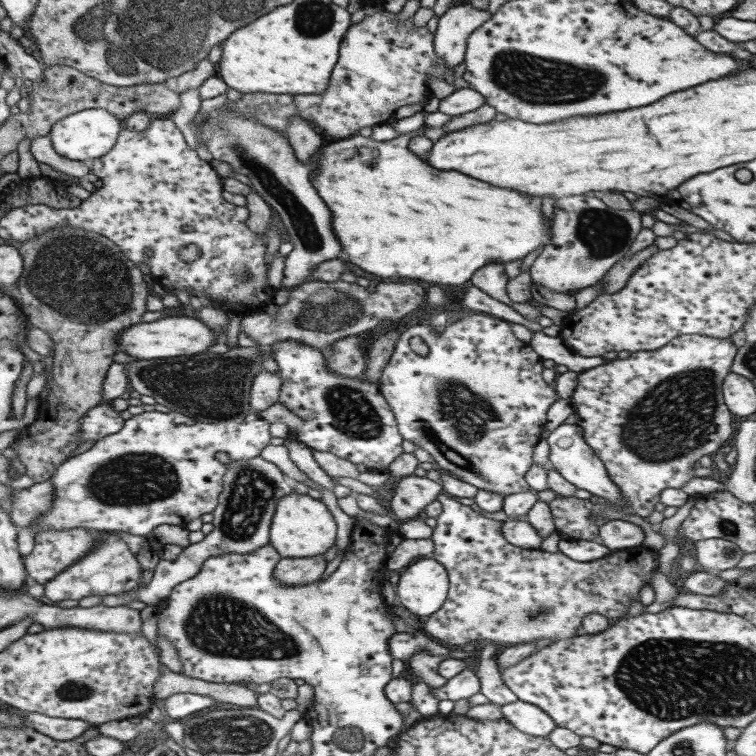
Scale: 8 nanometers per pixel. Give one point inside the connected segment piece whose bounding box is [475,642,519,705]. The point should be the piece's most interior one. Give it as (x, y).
(492, 686)

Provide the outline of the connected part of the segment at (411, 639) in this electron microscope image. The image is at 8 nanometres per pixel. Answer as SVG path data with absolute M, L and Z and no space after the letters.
M418 630L414 635L396 633L389 639L390 656L394 659L406 660L412 657L416 651L430 651L432 655L450 655L449 647L440 645L437 641Z

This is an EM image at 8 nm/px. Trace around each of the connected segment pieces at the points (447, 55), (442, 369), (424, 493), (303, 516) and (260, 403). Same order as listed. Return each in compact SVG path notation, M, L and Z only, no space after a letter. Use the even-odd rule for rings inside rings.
M469 3L450 6L450 9L440 16L438 27L433 33L437 60L446 68L462 64L470 34L482 27L491 16L487 8L479 10Z
M476 312L472 315L466 315L460 320L447 324L444 331L439 333L435 331L429 323L420 323L408 328L398 337L398 341L394 345L394 350L391 353L390 361L387 362L383 369L382 377L379 379L379 390L388 402L394 413L395 420L403 439L408 439L412 444L427 450L434 458L434 464L437 468L443 468L450 475L473 484L477 490L492 492L502 497L512 494L524 493L529 491L530 486L525 479L527 470L533 465L532 454L535 446L541 441L541 434L544 429L544 424L547 424L547 414L550 406L558 400L558 396L554 390L554 386L548 385L542 378L544 366L543 360L540 359L538 353L522 340L519 340L512 330L510 324L504 319L498 319L494 316L485 313ZM410 338L422 338L428 345L428 353L426 356L418 356L410 347Z
M415 474L395 479L391 483L390 510L397 520L423 518L424 508L436 499L435 482Z
M293 492L278 502L269 530L270 544L281 558L310 558L324 554L334 546L336 528L334 517L322 500Z
M264 370L256 376L251 387L250 407L252 414L270 409L279 402L279 391L282 385L279 372L271 374Z

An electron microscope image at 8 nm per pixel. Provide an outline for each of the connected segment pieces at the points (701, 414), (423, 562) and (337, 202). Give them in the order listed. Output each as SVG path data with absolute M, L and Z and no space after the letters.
M678 335L676 338L670 340L669 343L666 343L666 346L658 348L658 350L633 352L630 353L628 358L624 358L624 360L612 360L608 362L608 364L598 366L597 368L590 368L590 370L586 372L578 373L576 389L574 390L572 397L569 398L575 413L580 416L580 423L578 423L577 426L582 430L584 441L604 463L604 466L607 468L608 476L610 476L612 482L618 486L617 488L619 489L621 498L625 499L626 509L620 509L621 506L610 503L606 503L599 507L598 517L601 521L610 520L608 519L608 511L610 509L614 510L614 512L620 512L620 514L636 514L636 516L640 516L640 518L649 520L656 514L656 511L654 510L655 505L658 504L659 497L666 488L681 489L686 482L690 482L690 480L695 477L694 469L696 466L686 466L686 456L680 456L680 454L686 454L687 427L692 426L698 430L698 434L700 434L702 442L696 442L696 444L702 444L706 450L711 452L713 450L720 450L718 448L718 444L714 444L716 440L712 440L712 438L708 440L708 436L706 436L706 434L710 434L710 436L712 436L714 431L718 430L718 426L722 426L722 424L728 424L728 426L730 426L730 422L732 422L732 412L728 410L728 407L723 400L722 386L724 378L726 378L726 376L730 373L737 352L738 347L734 345L732 338L718 339L704 335Z
M421 558L401 572L397 598L412 615L425 619L444 604L450 580L446 568L434 558Z
M424 124L417 130L408 132L406 134L400 134L390 142L376 141L370 137L364 137L360 134L356 134L348 137L347 139L339 139L334 142L322 146L320 152L315 156L314 170L316 169L320 174L314 178L314 188L318 190L320 198L326 202L326 206L332 210L332 228L344 248L344 254L348 256L350 262L354 262L356 266L360 266L362 270L370 272L370 274L376 274L384 278L406 278L406 280L414 280L414 282L428 282L428 284L436 284L436 286L450 286L450 288L456 288L456 286L462 286L466 284L472 274L486 266L486 264L492 264L492 262L500 262L500 264L506 264L506 262L514 262L514 260L522 260L526 254L538 250L540 246L544 248L546 244L550 244L552 240L552 222L548 218L542 216L542 200L540 198L530 198L526 194L520 194L520 192L514 192L514 190L504 190L504 188L494 188L490 184L484 184L480 180L474 180L470 176L464 176L460 172L438 172L434 168L430 168L424 160L420 160L418 156L414 156L410 152L409 146L410 139L417 135L422 135L422 131L429 127Z

